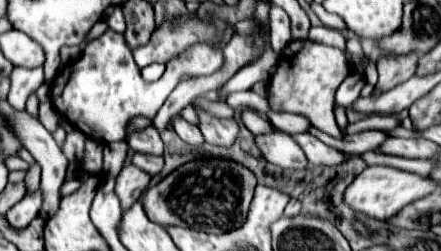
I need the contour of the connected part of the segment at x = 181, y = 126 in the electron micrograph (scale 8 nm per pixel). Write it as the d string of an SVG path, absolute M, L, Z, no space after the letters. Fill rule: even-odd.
M183 118L175 120L175 132L179 134L181 140L185 140L187 144L191 144L191 146L195 146L195 148L201 148L203 142L205 142L203 136L201 136L201 130L199 130L197 126L189 124L189 122L183 120Z

